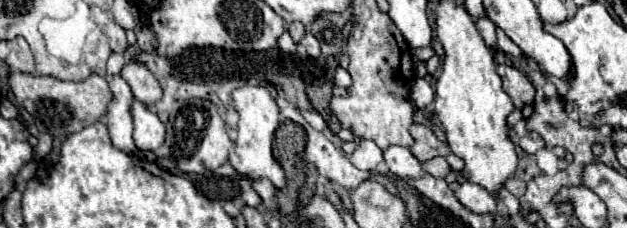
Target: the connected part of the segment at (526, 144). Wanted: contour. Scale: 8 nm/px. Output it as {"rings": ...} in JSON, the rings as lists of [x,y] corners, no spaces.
{"rings":[[[528,132],[520,139],[519,145],[526,153],[534,154],[544,147],[544,141],[537,133]]]}

